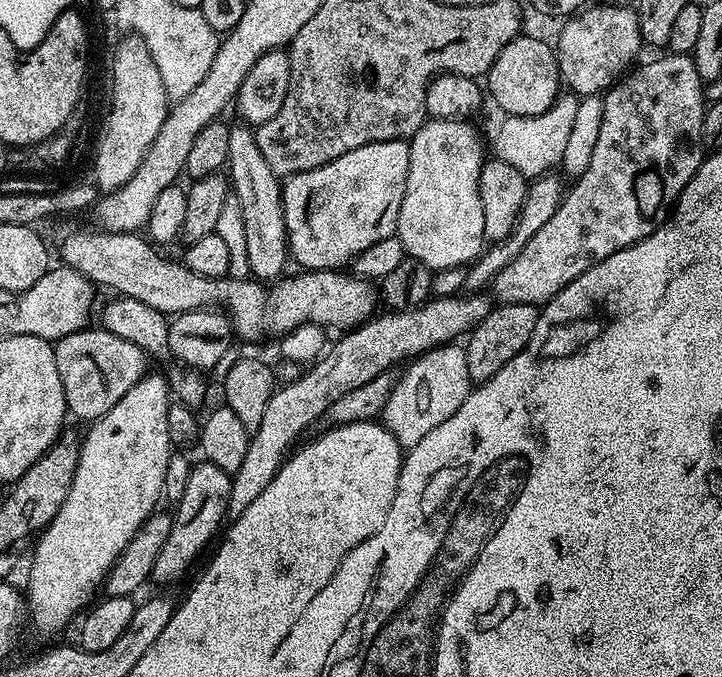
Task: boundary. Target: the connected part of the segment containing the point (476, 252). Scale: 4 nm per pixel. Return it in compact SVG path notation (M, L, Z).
M425 119L408 145L410 150L410 174L406 178L406 194L398 210L398 222L394 235L399 238L405 253L411 259L422 262L433 273L447 268L464 268L471 265L486 248L484 223L482 222L482 198L478 194L480 168L486 159L484 148L476 128L467 119Z

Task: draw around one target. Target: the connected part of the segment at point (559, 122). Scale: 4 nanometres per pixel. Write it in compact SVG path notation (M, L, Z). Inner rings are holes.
M561 94L556 97L554 106L550 106L550 110L542 114L505 115L500 129L496 132L495 159L514 166L514 170L518 170L518 174L522 174L525 178L535 178L543 176L544 173L551 173L561 163L579 104L580 101L575 95Z

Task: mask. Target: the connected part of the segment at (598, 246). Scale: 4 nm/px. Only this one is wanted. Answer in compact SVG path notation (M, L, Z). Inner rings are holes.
M663 54L657 60L652 60L649 64L633 67L619 82L612 84L610 88L603 93L604 105L602 106L602 124L599 127L598 140L594 145L594 152L590 157L590 164L586 167L584 173L575 177L572 189L567 189L554 216L532 238L520 254L505 269L497 274L490 285L490 292L497 296L500 304L535 304L543 306L552 300L561 292L574 278L578 278L586 270L590 270L598 262L610 258L623 248L629 248L631 244L636 244L639 240L645 240L654 230L658 230L664 221L668 219L673 211L678 197L686 186L694 178L694 174L700 168L700 163L704 161L706 149L704 139L702 138L702 122L704 121L704 110L706 107L706 84L700 79L698 70L694 66L691 55L677 56L675 54Z

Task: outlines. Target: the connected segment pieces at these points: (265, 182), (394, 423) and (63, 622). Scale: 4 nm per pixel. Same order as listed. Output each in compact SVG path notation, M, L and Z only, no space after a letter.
M243 122L233 123L230 134L230 154L226 175L234 203L242 210L242 226L246 230L246 258L248 272L261 282L275 282L285 275L284 267L290 264L288 231L284 225L284 194L282 180L270 170L262 150L258 148L255 131Z
M456 342L430 349L413 359L404 370L404 376L402 372L392 387L382 413L382 423L394 434L401 449L407 450L422 442L422 438L426 438L434 426L442 426L442 422L446 422L446 418L450 418L450 414L454 414L458 406L466 402L474 385L470 369L466 366L464 349Z
M146 374L137 384L130 386L130 390L126 390L124 397L105 416L91 421L89 428L92 429L88 436L86 432L82 440L78 470L74 472L74 482L70 482L70 494L66 494L62 510L58 510L56 517L35 541L36 549L32 552L32 565L28 568L26 612L30 624L38 631L62 631L93 603L92 595L101 591L108 571L122 550L126 550L130 538L134 538L136 531L157 511L159 504L156 503L161 503L164 490L162 478L166 478L166 462L174 455L172 428L168 425L168 400L168 377Z

